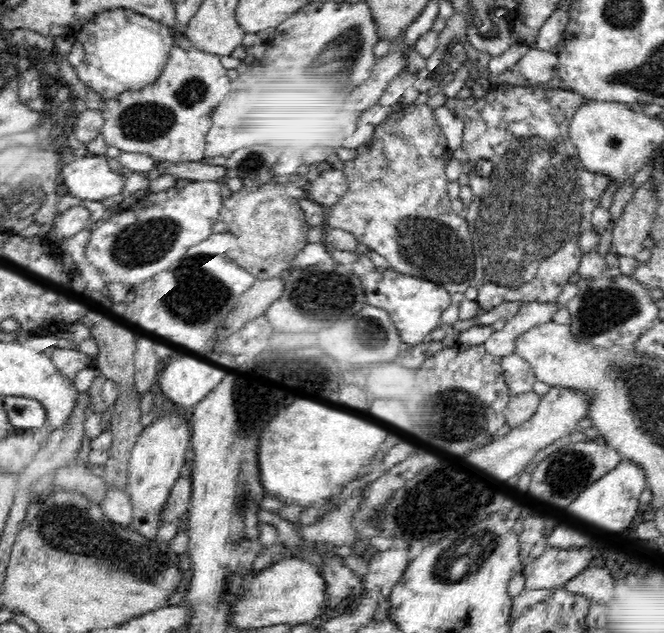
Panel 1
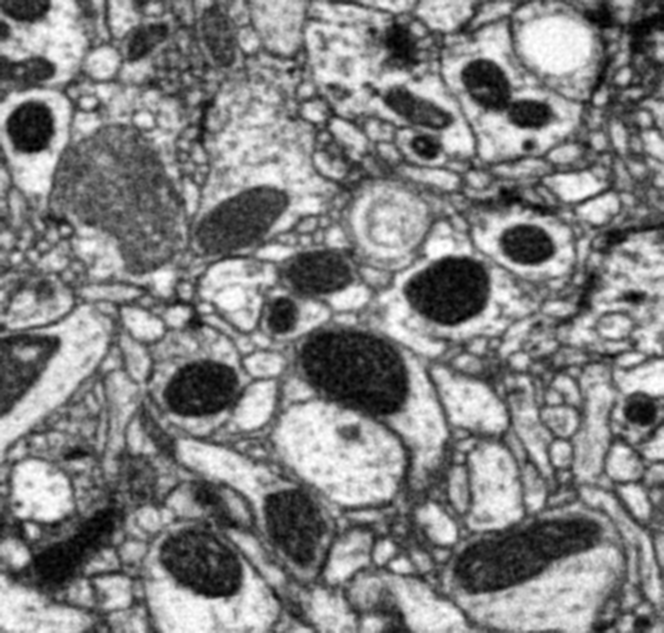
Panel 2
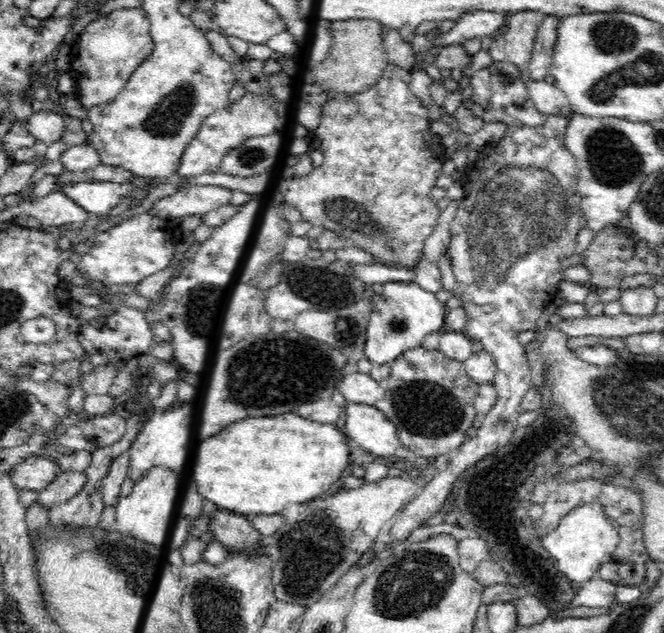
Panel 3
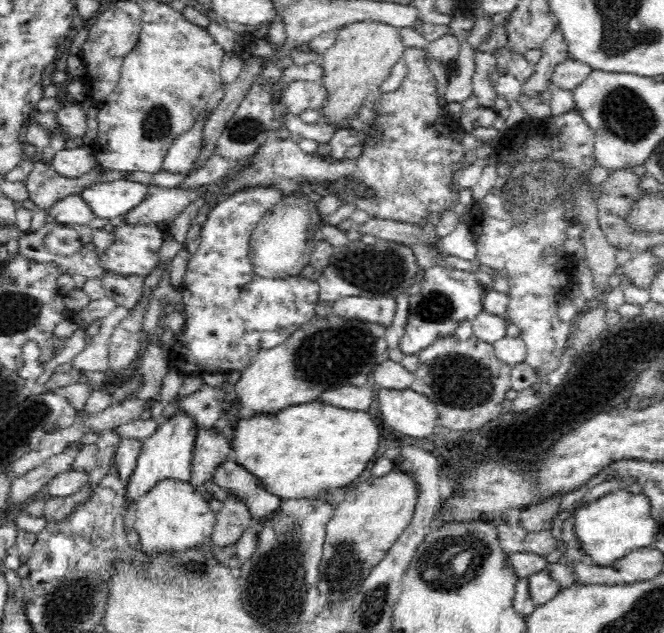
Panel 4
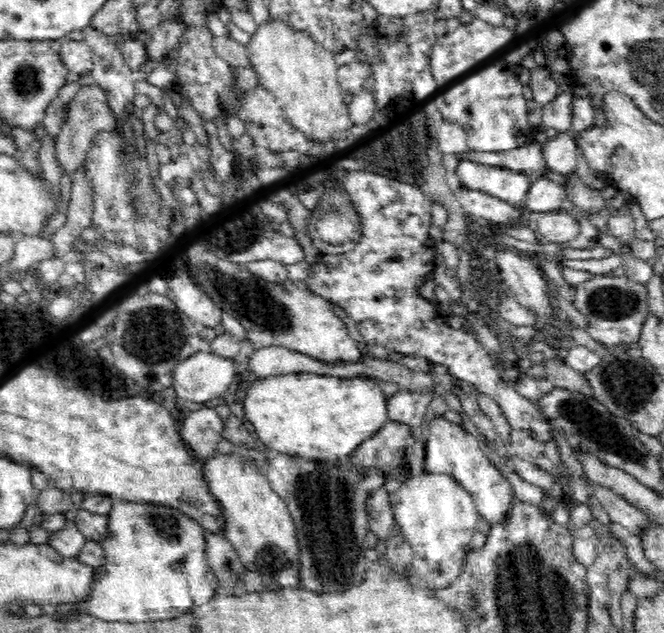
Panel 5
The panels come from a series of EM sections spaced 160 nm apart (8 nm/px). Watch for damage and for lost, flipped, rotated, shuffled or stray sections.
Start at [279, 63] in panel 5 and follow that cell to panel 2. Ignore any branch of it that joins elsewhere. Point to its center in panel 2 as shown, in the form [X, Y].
[279, 12]

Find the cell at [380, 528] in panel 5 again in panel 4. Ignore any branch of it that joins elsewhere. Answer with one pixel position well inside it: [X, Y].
[233, 517]

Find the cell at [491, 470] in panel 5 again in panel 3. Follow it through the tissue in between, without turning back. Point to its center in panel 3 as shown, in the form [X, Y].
[166, 441]

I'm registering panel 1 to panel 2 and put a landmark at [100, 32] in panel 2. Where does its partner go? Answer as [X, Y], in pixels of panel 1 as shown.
[544, 39]

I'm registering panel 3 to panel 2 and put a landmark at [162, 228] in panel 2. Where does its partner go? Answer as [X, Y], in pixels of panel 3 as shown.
[473, 253]

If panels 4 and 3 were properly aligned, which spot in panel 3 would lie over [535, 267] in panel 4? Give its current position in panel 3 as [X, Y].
[507, 296]

